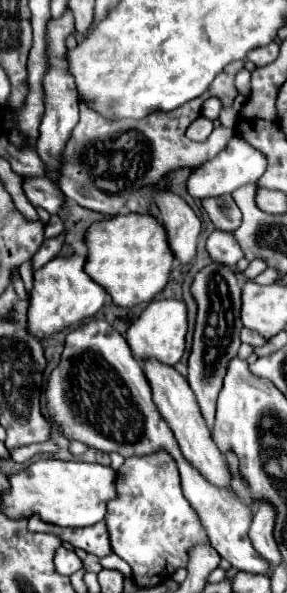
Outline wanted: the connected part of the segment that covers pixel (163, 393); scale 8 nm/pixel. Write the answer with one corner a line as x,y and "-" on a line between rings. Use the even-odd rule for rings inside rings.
142,360
142,368
144,368
146,380
152,388
154,404
158,406
158,412
162,414
162,418
166,420
170,430
174,432
186,460
192,466
196,466
210,484
220,486
220,488
228,488
228,482
232,480
230,474
236,472
238,460
236,460
236,456
230,456
230,454
224,456
218,450
218,446
214,444
214,440
210,436
210,430
208,430
202,414
200,414
200,408
198,408
196,400
194,400
194,392
190,388
190,384
186,382
186,378
174,366
158,364
158,360

